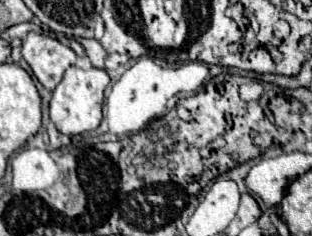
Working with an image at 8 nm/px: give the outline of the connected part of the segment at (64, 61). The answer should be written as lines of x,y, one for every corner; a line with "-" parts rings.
27,34
21,50
25,62
31,66
35,78
47,88
55,90
65,70
77,62
75,52
47,34

